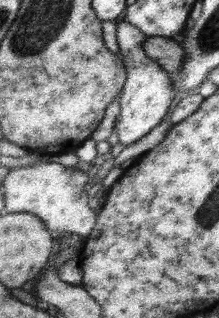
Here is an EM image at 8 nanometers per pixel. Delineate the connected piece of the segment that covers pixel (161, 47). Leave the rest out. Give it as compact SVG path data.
M148 36L143 44L146 55L154 59L162 69L170 73L178 73L182 69L184 51L177 39Z

